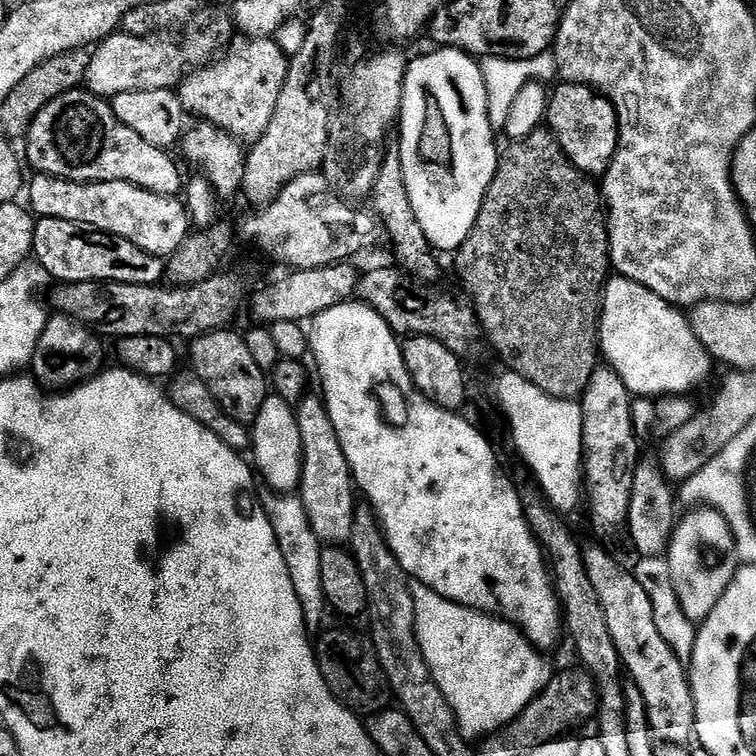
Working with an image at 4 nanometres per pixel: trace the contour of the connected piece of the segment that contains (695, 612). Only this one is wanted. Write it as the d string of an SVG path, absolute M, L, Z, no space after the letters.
M700 508L685 520L683 517L673 531L666 553L666 573L676 591L676 600L686 618L693 622L703 622L712 613L734 575L728 552L722 548L730 538L728 522L723 511L712 508Z

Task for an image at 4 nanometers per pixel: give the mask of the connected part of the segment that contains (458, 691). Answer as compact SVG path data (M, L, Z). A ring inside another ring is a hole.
M437 592L417 594L414 635L432 680L452 710L455 727L464 736L484 738L499 733L549 682L543 655L513 625L444 600Z

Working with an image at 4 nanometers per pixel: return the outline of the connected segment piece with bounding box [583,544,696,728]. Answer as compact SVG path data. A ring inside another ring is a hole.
M592 544L583 549L585 572L589 576L590 585L593 586L596 591L597 597L600 599L602 610L605 612L606 626L609 627L610 638L613 639L613 644L617 648L617 654L620 658L623 671L632 675L632 680L636 683L636 688L640 691L640 696L644 699L644 708L648 711L646 716L647 727L651 727L656 724L656 728L694 728L694 721L696 718L696 707L692 705L692 689L690 687L689 677L686 675L686 668L682 661L672 652L672 648L663 640L662 634L659 633L658 626L655 625L654 610L652 609L652 600L643 585L638 581L631 571L624 572L624 568L603 548L600 544Z

